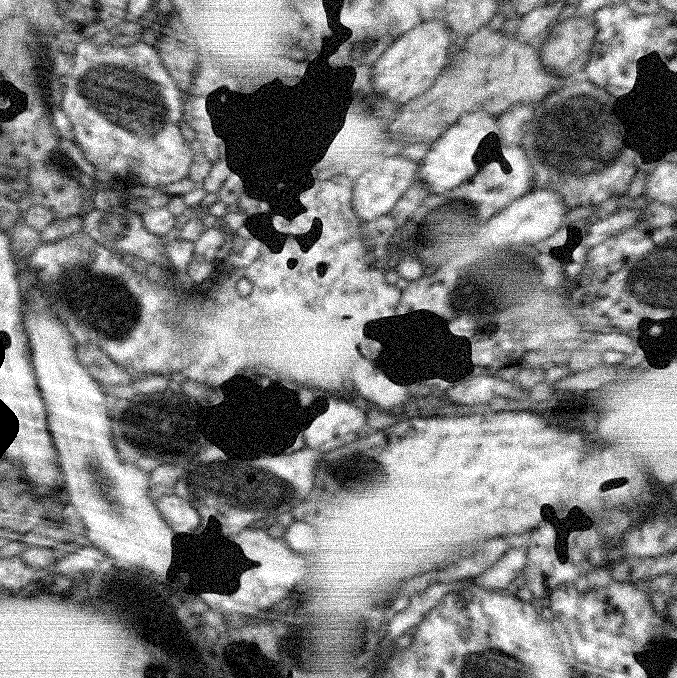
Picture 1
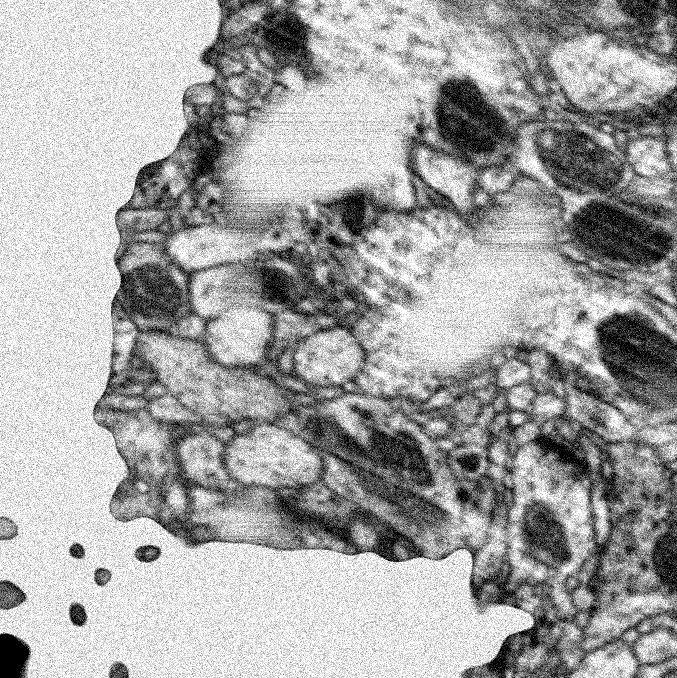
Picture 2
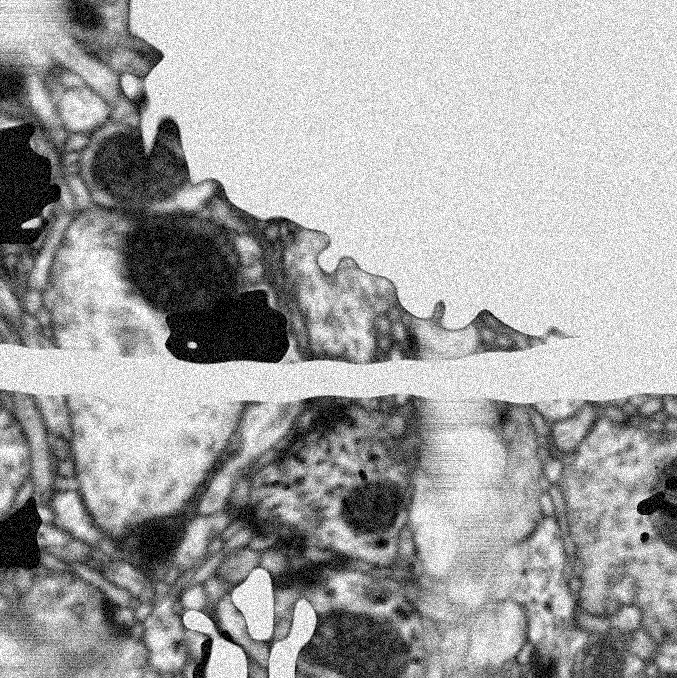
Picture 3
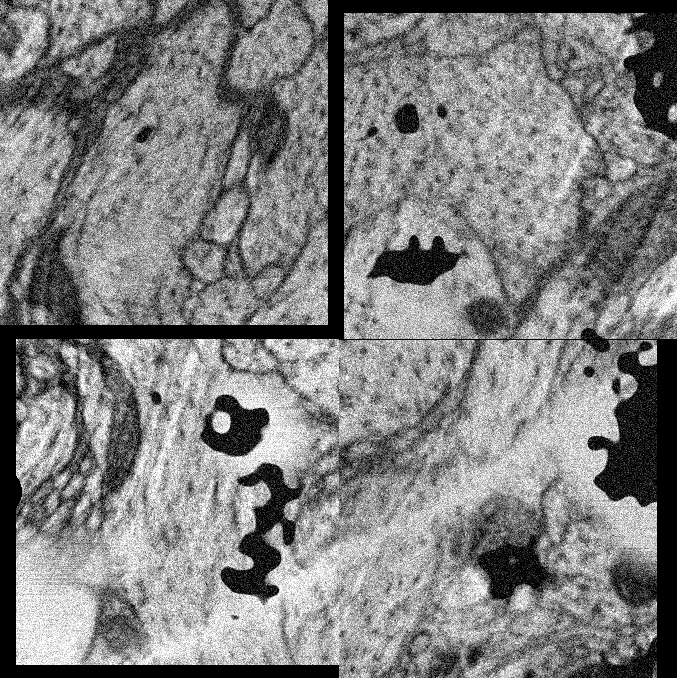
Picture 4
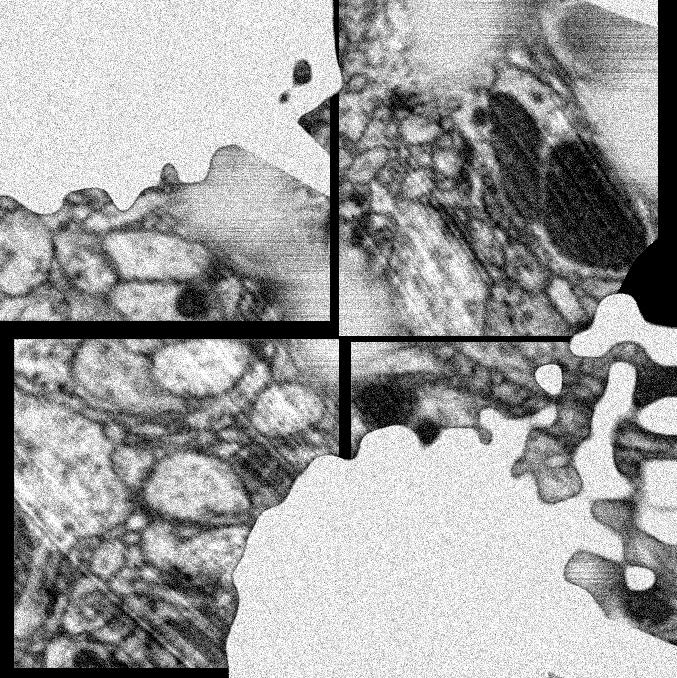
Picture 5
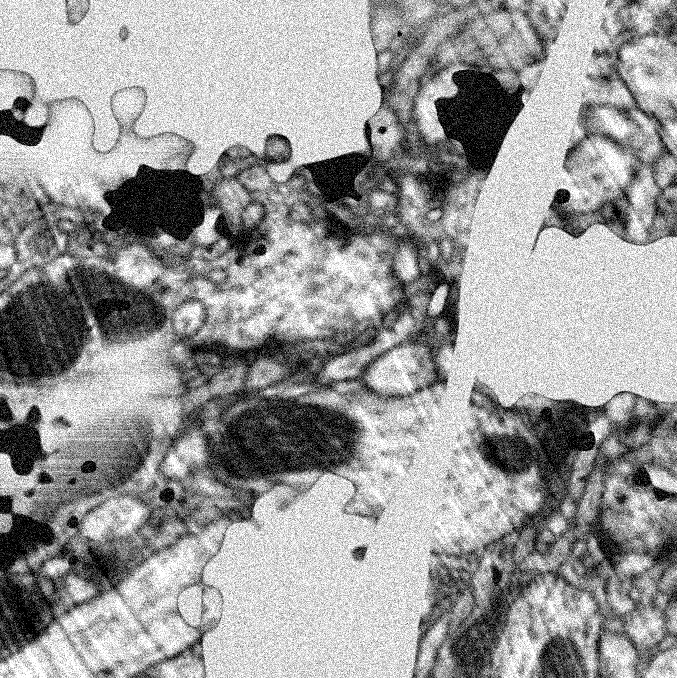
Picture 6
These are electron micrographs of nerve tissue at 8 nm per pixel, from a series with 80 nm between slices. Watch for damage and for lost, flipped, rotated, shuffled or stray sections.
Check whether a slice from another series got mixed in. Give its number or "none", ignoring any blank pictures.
4

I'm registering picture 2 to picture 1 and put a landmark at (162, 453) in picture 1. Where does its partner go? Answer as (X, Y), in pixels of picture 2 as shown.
(630, 210)

